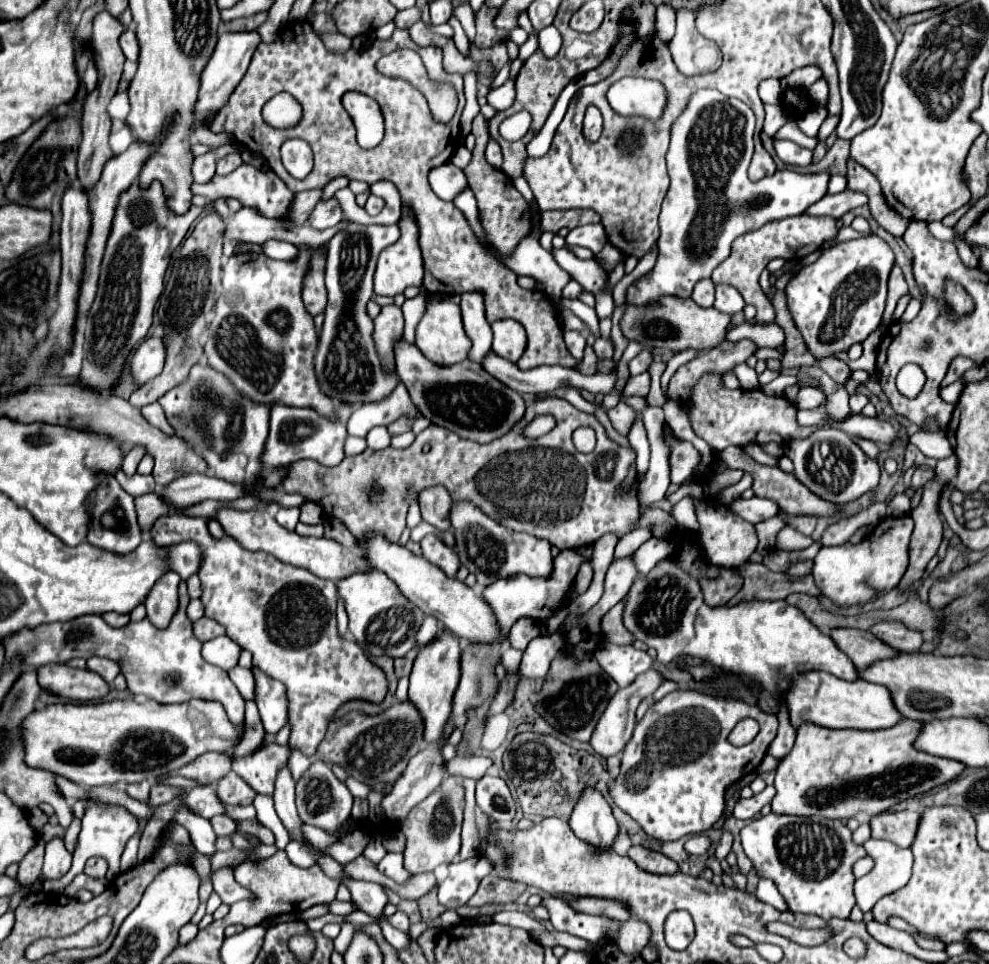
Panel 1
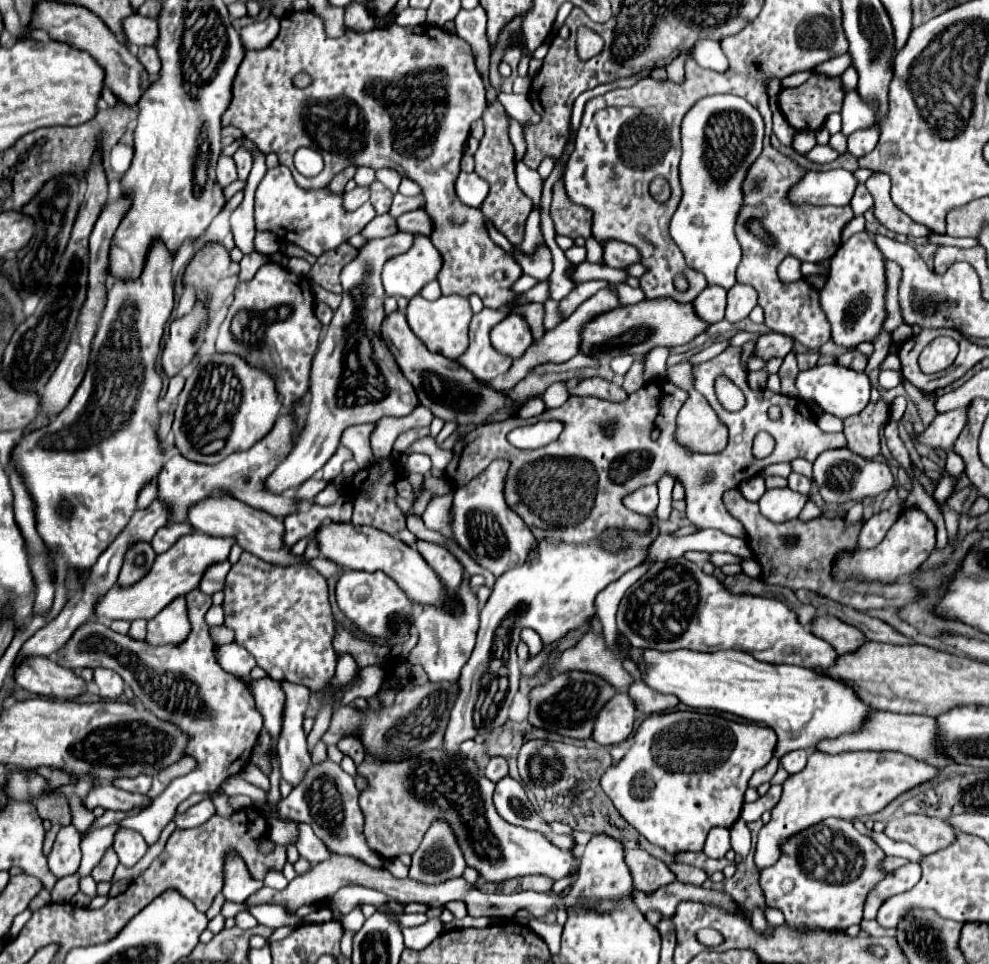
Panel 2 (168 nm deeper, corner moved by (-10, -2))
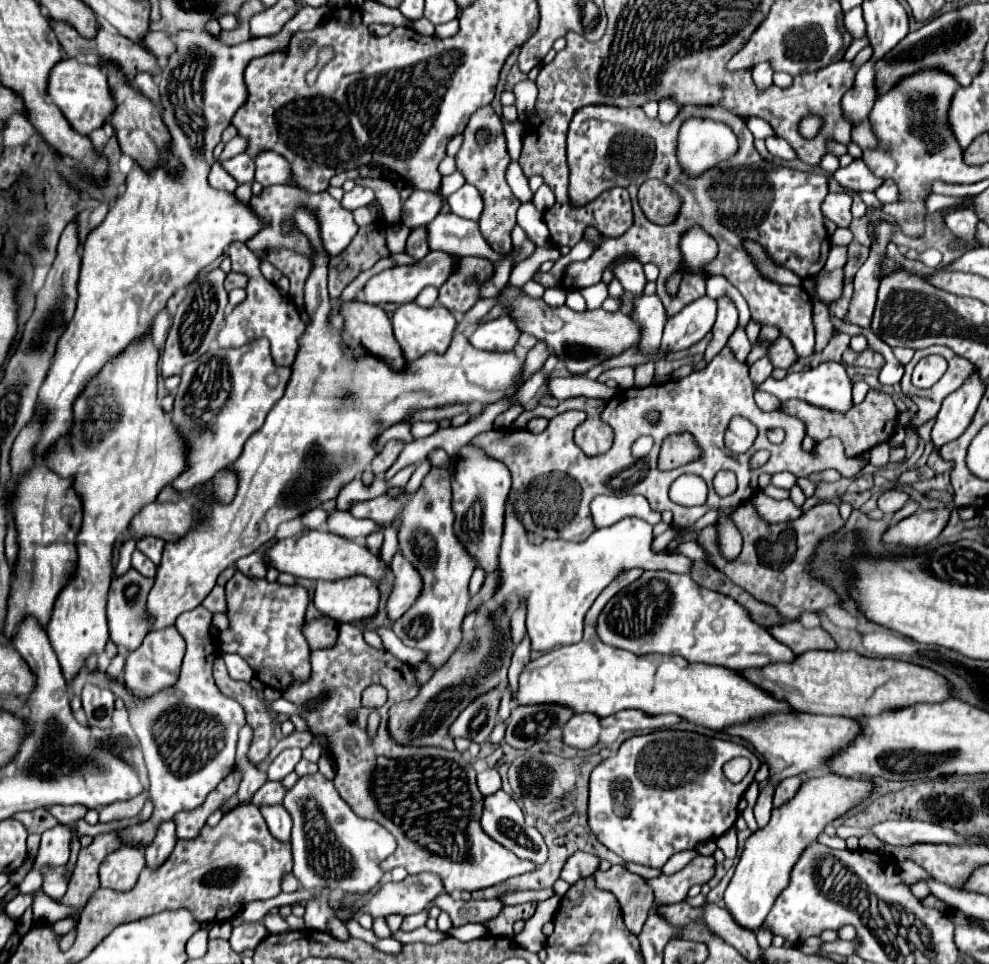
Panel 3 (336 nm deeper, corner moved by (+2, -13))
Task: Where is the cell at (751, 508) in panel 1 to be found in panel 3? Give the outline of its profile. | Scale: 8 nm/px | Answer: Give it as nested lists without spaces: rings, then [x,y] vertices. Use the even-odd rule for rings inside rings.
[[[758,491],[750,499],[750,503],[754,503],[754,509],[758,511],[758,515],[762,515],[762,519],[766,519],[766,523],[788,523],[802,515],[802,511],[790,499],[776,501],[764,495],[762,491]]]

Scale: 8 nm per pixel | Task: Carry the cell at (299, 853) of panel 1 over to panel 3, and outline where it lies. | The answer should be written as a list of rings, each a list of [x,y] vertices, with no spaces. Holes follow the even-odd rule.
[[[272,805],[272,807],[262,807],[262,817],[268,823],[270,833],[282,841],[282,843],[290,843],[290,829],[292,829],[292,819],[288,815],[288,811],[282,805]]]

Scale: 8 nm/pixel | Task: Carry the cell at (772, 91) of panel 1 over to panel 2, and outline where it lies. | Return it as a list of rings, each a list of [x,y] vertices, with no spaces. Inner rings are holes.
[[[802,70],[802,72],[794,72],[794,74],[790,74],[790,76],[786,76],[784,80],[782,80],[782,86],[784,88],[788,88],[788,86],[800,86],[800,84],[804,84],[808,78],[810,78],[810,70]]]

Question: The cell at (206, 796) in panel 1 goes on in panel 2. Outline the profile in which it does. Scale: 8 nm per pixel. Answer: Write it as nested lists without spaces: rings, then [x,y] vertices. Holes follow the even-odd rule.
[[[204,800],[188,808],[184,814],[176,814],[174,822],[176,822],[176,828],[194,828],[194,826],[204,824],[212,814],[216,814],[214,804],[210,804],[210,800]]]

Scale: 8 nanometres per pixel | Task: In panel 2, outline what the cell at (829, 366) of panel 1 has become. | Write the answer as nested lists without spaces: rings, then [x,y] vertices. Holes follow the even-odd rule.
[[[856,348],[846,350],[846,366],[854,368],[854,370],[864,370],[868,362],[868,356],[864,356],[862,352],[858,352]]]

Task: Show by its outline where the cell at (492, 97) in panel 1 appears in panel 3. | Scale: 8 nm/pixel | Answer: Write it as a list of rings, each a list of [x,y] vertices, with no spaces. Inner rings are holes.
[[[512,161],[506,169],[506,179],[508,179],[508,185],[512,189],[512,193],[524,203],[524,201],[530,201],[532,199],[532,191],[528,187],[528,179],[524,177],[520,165],[516,161]]]

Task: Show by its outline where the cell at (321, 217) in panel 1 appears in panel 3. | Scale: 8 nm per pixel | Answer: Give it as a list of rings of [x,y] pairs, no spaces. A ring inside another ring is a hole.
[[[356,185],[352,191],[344,193],[344,199],[340,201],[342,207],[346,207],[348,211],[354,211],[358,207],[366,207],[368,203],[374,201],[374,191],[370,187],[364,185]]]

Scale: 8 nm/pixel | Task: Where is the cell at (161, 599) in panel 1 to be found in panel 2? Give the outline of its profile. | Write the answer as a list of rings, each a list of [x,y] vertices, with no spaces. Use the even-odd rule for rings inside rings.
[[[178,598],[174,604],[168,604],[156,618],[148,622],[146,642],[150,646],[182,644],[190,634],[190,622],[186,616],[186,600]]]

